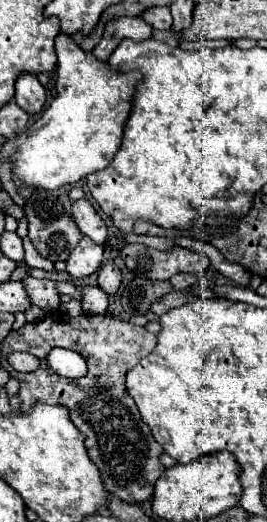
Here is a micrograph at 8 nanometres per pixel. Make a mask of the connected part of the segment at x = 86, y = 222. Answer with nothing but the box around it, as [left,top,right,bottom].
[73,199,107,245]

